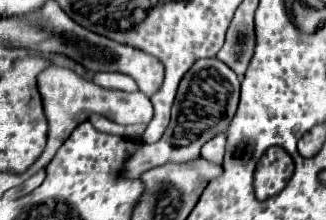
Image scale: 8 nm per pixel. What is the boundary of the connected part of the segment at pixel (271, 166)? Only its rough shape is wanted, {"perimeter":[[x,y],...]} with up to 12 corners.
{"perimeter":[[272,146],[257,162],[257,200],[277,195],[294,172],[291,156]]}

